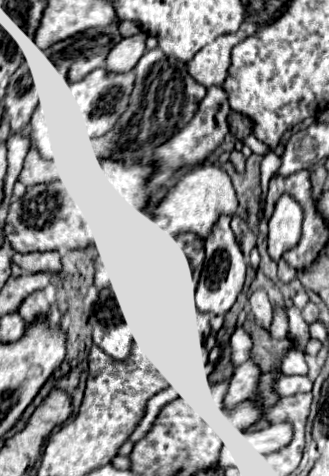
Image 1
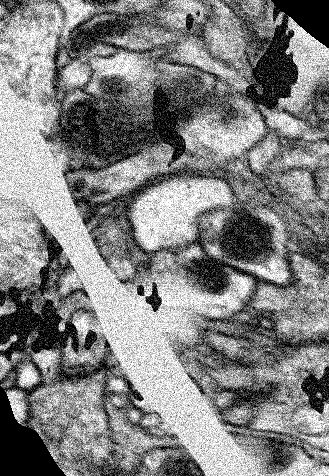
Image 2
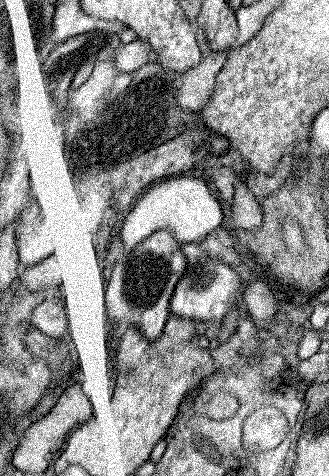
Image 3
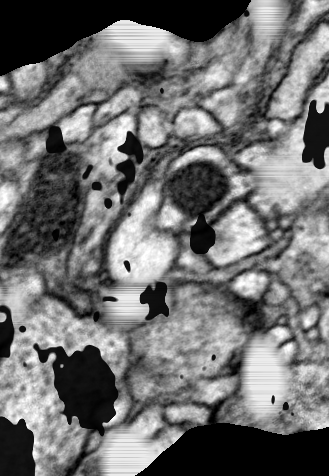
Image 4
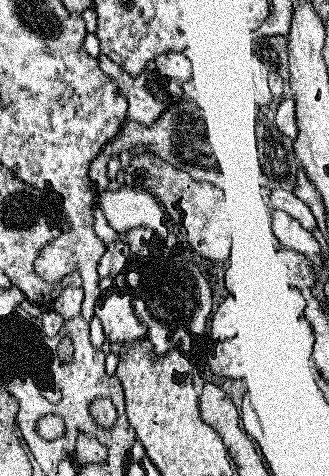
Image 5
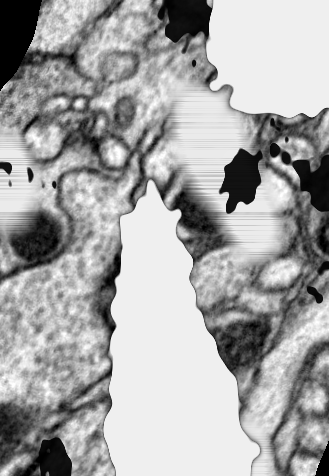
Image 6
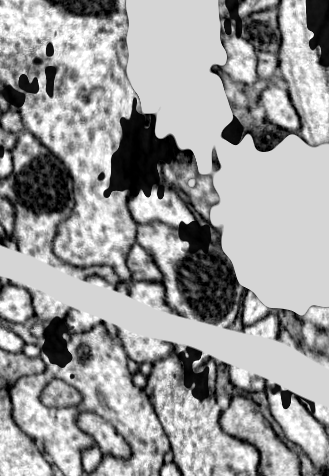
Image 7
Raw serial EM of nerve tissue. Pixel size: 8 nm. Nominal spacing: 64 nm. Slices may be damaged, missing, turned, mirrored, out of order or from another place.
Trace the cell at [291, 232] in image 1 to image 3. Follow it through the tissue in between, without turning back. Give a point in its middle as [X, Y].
[293, 239]

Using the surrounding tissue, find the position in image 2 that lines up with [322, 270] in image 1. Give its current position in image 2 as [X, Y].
[84, 386]

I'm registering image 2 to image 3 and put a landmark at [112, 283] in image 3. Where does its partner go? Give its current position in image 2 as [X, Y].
[265, 208]

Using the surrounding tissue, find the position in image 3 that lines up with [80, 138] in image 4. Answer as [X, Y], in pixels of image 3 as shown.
[28, 198]

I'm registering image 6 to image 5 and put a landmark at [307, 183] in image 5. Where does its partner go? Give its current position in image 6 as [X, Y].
[282, 332]

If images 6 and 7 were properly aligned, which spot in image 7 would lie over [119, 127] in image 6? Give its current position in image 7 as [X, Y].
[83, 341]

